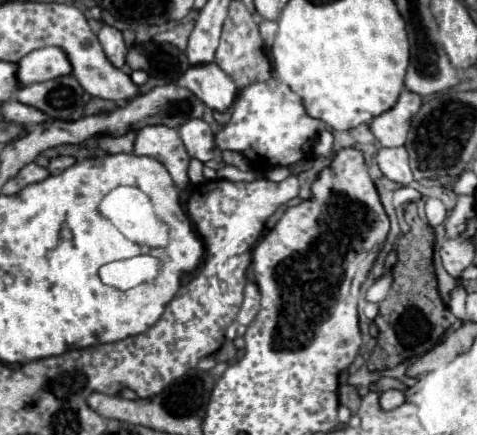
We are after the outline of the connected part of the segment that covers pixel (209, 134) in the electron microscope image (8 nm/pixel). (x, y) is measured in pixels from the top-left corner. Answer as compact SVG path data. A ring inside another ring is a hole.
M191 119L179 127L179 133L181 133L183 143L187 145L187 153L191 153L191 157L195 157L203 163L213 159L215 143L213 143L213 131L211 131L209 123L205 123L203 119Z

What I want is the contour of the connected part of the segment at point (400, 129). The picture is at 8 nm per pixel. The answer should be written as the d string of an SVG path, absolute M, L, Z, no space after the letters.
M403 91L399 101L389 111L381 113L371 121L371 131L383 147L399 147L405 145L411 119L421 107L421 97L417 93Z

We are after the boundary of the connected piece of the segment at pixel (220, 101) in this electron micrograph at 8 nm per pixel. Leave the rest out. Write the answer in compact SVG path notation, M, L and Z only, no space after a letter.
M215 63L189 65L183 79L185 87L215 111L227 111L237 95L237 85Z

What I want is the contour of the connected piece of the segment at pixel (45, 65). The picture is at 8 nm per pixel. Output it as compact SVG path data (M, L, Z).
M59 47L35 49L19 61L19 85L49 81L63 75L71 75L71 63L67 53Z

